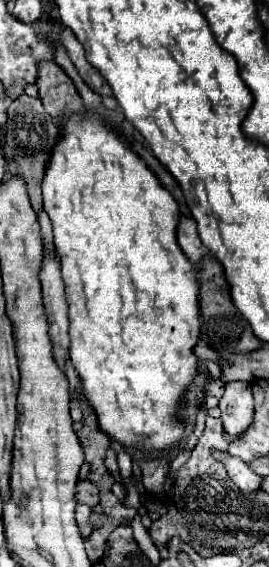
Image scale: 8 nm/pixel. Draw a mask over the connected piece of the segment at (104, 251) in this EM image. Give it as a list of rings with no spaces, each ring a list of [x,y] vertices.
[[[67,113],[63,121],[63,137],[55,145],[45,179],[43,179],[43,207],[53,223],[53,237],[55,237],[55,251],[59,255],[61,263],[61,277],[65,283],[65,297],[67,297],[67,307],[69,307],[69,353],[71,353],[71,363],[75,365],[79,377],[83,379],[83,389],[85,389],[85,399],[93,409],[97,411],[97,419],[101,429],[123,443],[125,447],[145,447],[147,451],[169,451],[181,437],[183,437],[183,423],[177,419],[177,409],[183,391],[193,383],[197,375],[197,357],[193,355],[193,347],[199,341],[199,283],[197,283],[197,271],[193,263],[185,257],[181,247],[177,245],[175,239],[175,227],[179,221],[179,205],[171,197],[167,189],[163,189],[157,181],[157,177],[147,169],[147,165],[131,151],[129,143],[125,143],[113,129],[105,127],[105,123],[91,113],[85,115],[73,115]]]

